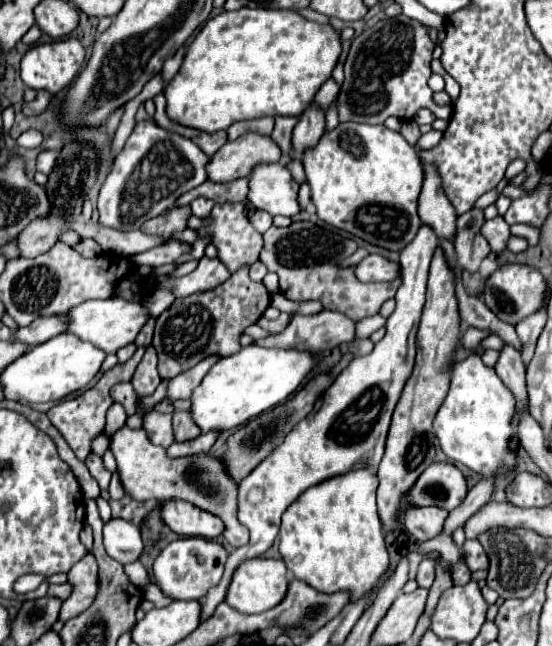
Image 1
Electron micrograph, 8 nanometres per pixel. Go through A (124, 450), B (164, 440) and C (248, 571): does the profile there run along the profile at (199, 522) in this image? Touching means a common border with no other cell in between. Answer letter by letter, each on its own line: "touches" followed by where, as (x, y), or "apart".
A: touches (202, 509)
B: apart
C: apart

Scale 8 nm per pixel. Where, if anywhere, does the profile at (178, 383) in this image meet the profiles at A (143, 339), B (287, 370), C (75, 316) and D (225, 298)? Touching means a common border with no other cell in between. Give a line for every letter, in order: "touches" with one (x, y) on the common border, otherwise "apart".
A: apart
B: touches (202, 378)
C: apart
D: touches (197, 363)

